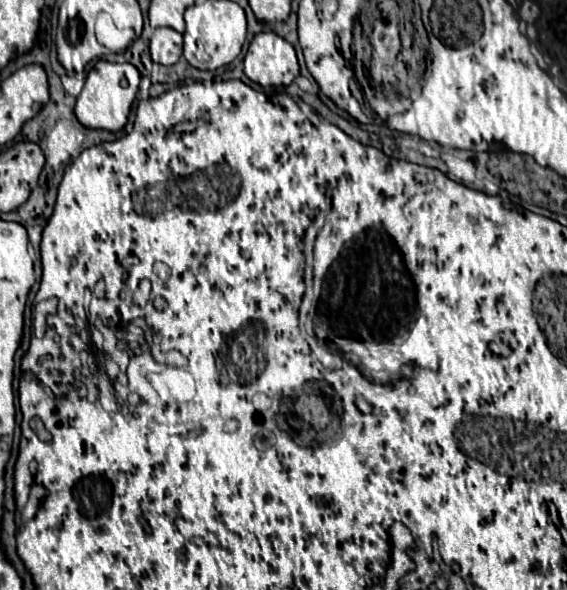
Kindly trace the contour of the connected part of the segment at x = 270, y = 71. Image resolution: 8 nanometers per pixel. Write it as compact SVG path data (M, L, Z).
M272 31L258 33L244 57L244 73L262 87L290 85L298 75L296 51Z

